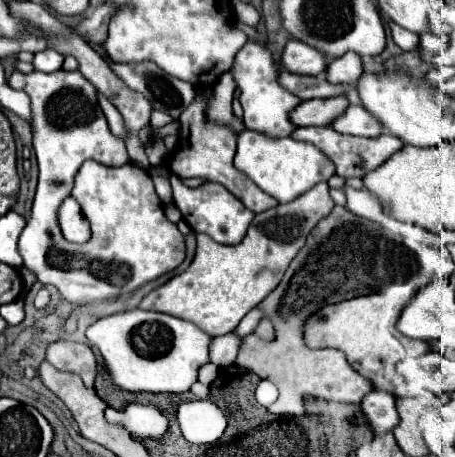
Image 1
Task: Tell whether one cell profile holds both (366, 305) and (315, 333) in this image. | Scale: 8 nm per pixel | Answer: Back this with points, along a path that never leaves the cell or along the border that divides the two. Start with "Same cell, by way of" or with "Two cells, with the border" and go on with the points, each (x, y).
Same cell, by way of (341, 327)

